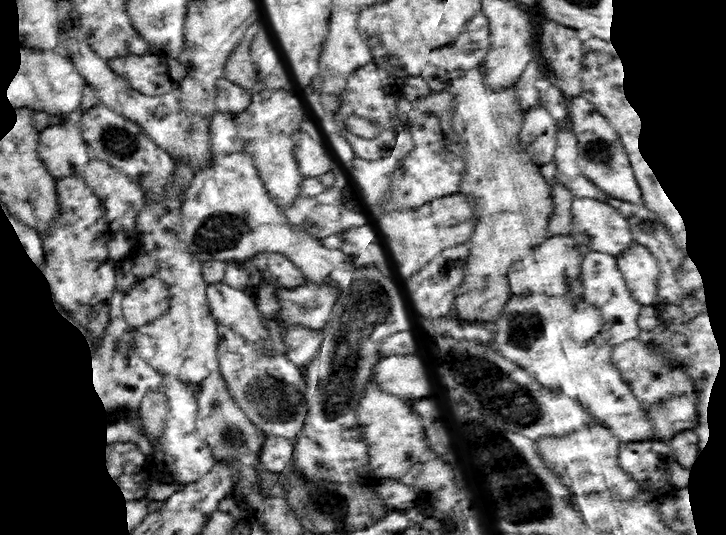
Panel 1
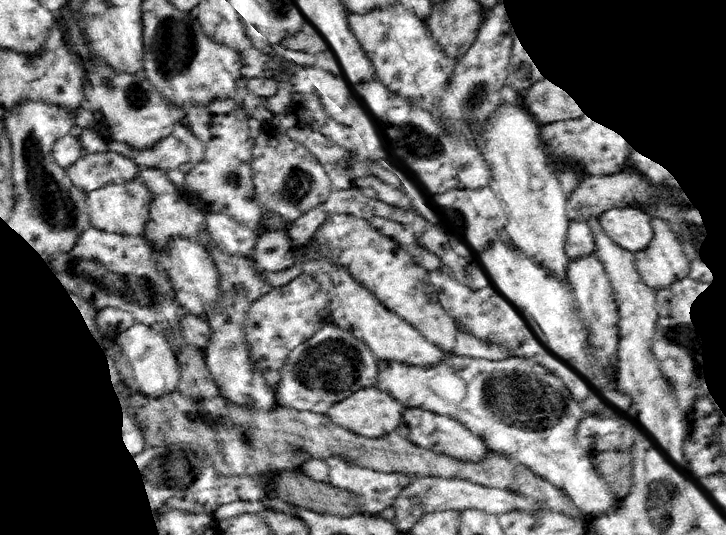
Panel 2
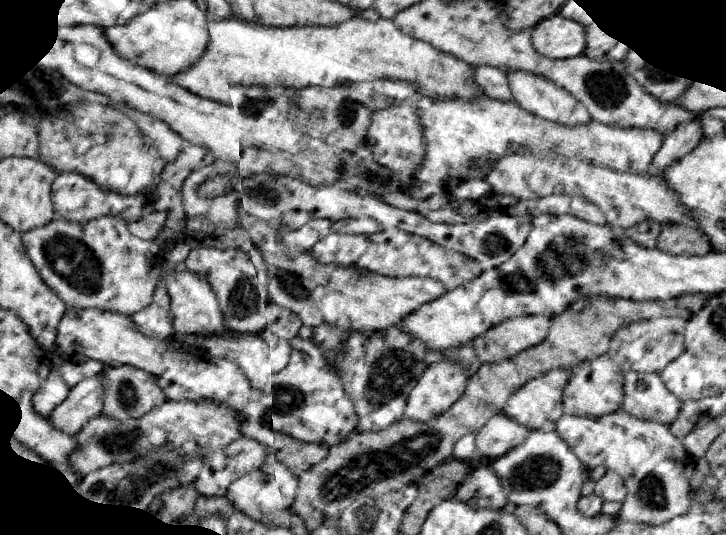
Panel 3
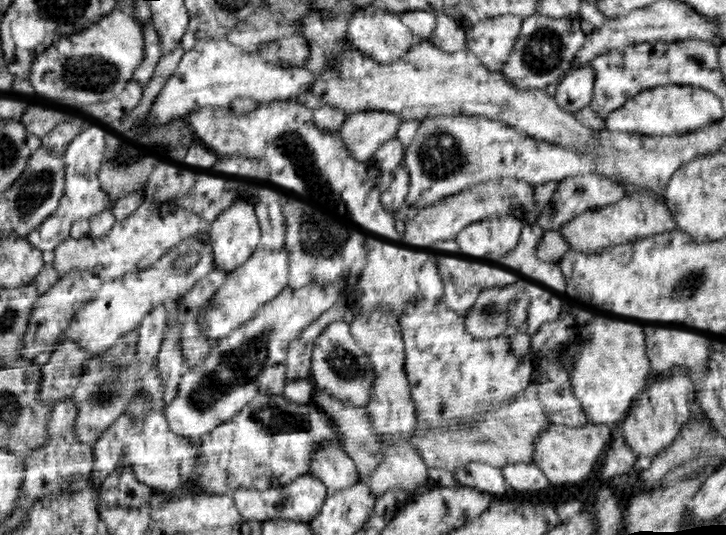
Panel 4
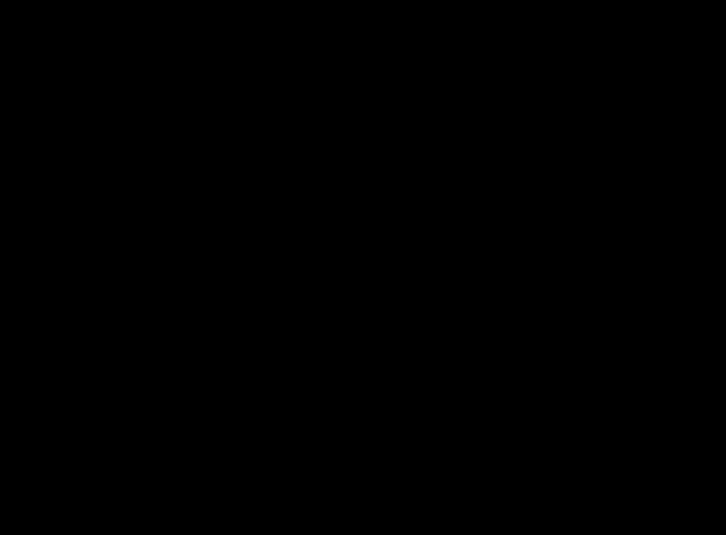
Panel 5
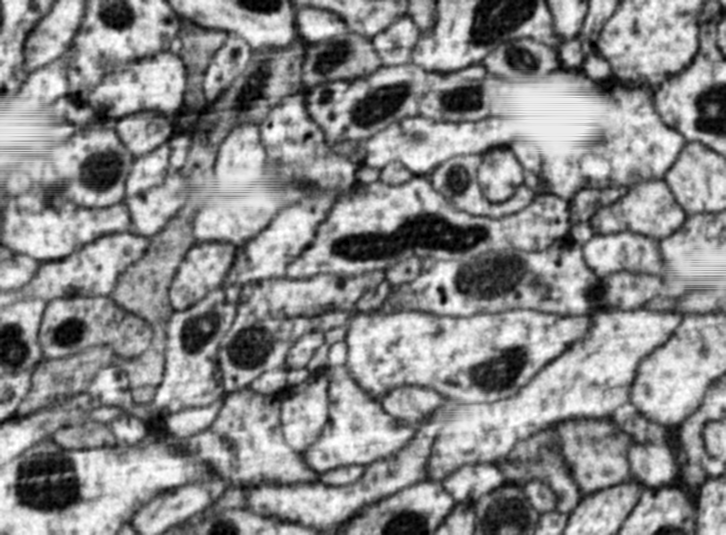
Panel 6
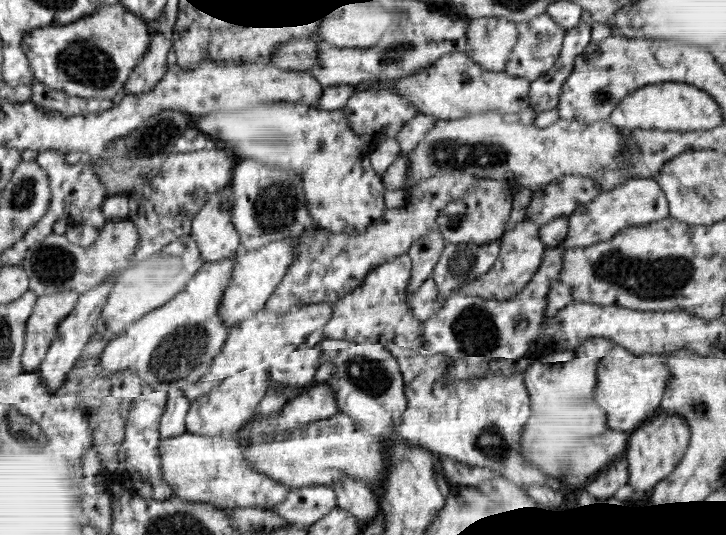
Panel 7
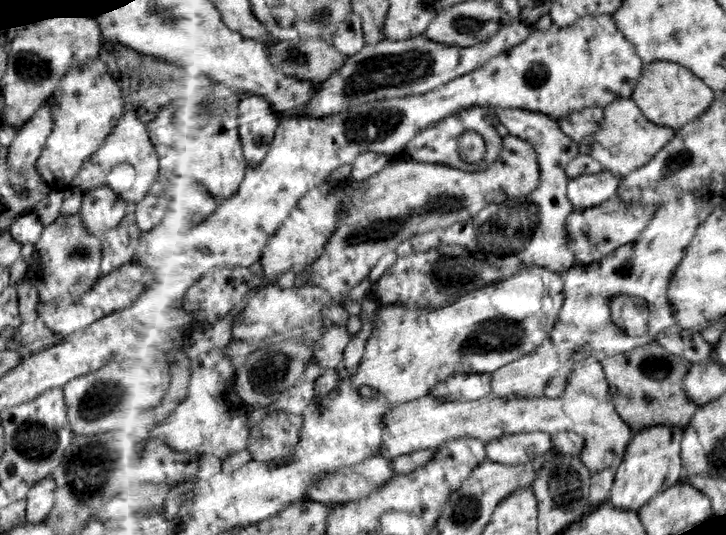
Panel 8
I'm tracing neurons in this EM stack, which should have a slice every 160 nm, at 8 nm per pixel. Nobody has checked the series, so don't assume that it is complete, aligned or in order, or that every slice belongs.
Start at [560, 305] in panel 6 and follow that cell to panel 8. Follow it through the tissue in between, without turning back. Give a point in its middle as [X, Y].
[530, 230]

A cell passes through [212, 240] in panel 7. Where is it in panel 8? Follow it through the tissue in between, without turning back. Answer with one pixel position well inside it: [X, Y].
[218, 159]

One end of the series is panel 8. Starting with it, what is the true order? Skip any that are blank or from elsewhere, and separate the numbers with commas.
8, 6, 3, 2, 7, 4, 1

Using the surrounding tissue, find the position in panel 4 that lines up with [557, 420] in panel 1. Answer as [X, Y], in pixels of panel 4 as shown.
[172, 435]

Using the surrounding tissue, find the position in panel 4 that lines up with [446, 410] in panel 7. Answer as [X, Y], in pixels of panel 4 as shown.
[435, 404]

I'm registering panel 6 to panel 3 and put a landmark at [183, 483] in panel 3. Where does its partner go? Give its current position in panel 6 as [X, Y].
[429, 1]

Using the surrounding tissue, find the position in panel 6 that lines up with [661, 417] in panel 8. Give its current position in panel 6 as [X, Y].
[615, 490]

